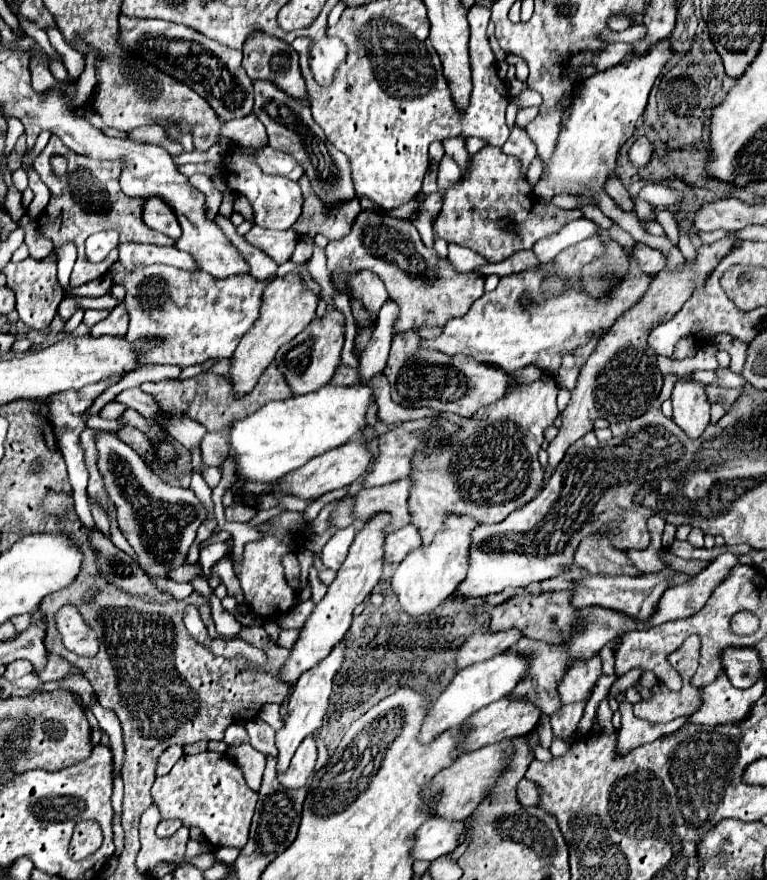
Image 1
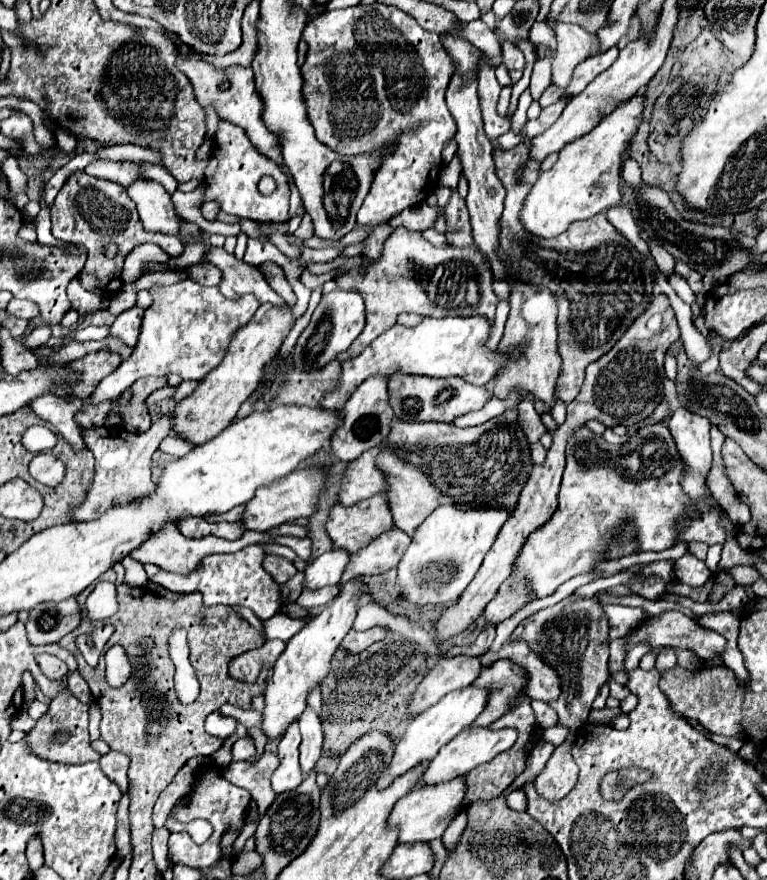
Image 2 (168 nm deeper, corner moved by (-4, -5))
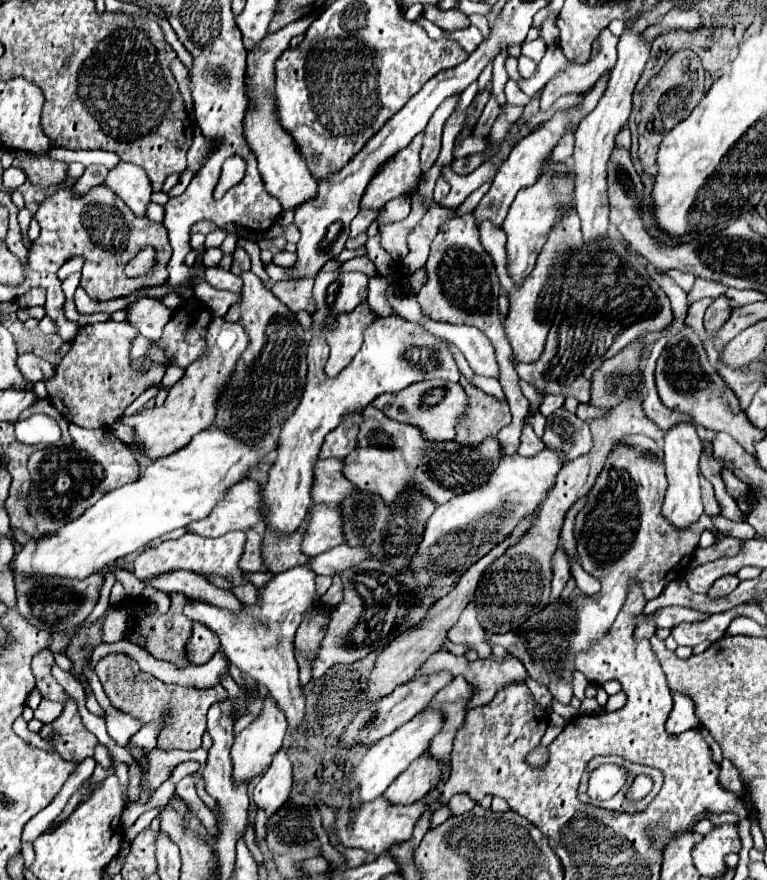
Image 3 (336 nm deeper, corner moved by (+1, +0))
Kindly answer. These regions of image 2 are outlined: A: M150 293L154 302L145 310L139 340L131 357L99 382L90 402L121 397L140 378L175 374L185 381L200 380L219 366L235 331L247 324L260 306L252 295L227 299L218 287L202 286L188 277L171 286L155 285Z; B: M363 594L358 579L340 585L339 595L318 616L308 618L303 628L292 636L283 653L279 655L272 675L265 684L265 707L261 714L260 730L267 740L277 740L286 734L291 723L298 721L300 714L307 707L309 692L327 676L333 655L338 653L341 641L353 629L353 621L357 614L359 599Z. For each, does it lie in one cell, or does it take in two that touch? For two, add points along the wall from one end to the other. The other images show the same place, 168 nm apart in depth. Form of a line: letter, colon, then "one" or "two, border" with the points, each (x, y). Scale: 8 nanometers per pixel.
A: one
B: one

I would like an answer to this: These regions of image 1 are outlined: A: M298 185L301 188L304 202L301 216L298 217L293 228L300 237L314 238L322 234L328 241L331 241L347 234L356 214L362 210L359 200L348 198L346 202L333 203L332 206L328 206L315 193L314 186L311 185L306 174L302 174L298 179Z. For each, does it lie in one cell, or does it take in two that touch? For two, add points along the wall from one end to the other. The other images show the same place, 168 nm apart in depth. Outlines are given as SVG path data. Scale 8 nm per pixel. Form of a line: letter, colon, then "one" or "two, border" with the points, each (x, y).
A: one

